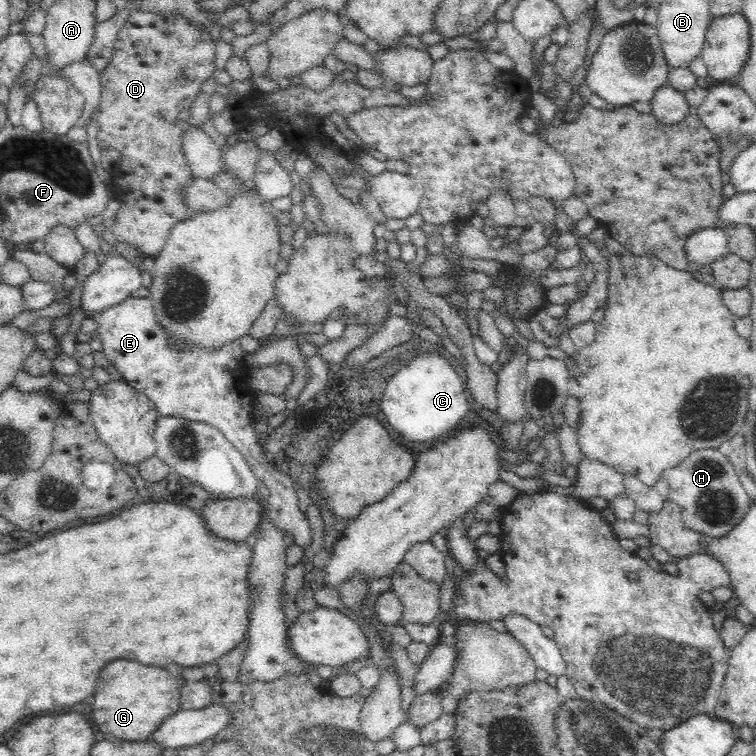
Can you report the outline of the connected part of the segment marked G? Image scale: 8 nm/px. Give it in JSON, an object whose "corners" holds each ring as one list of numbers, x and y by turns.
{"corners":[[134,660,108,662,100,672,100,680,94,694,92,718,100,730,113,739,124,741,144,741,150,737,163,720,180,708,180,687,178,680,164,668,144,666]]}

